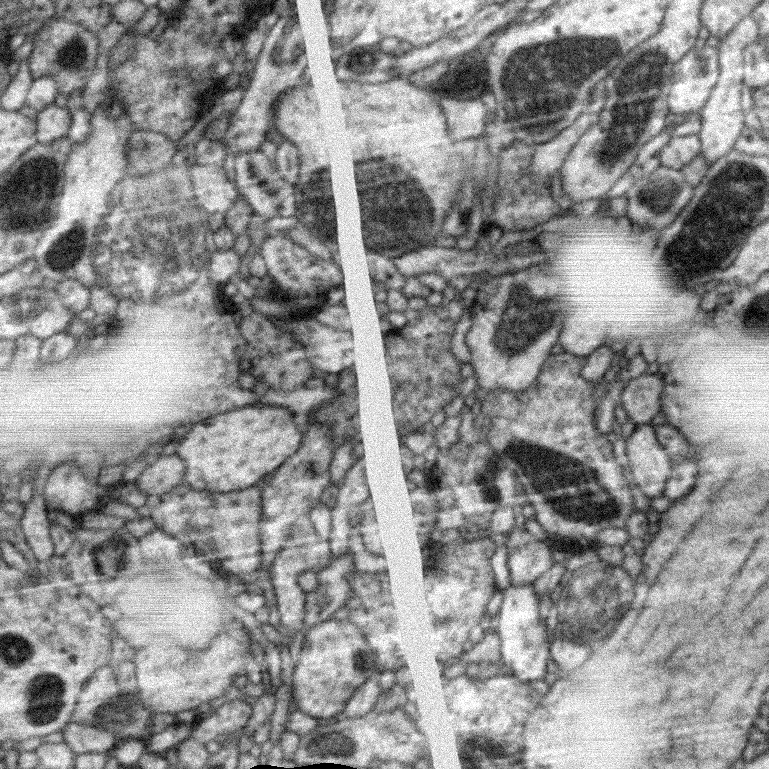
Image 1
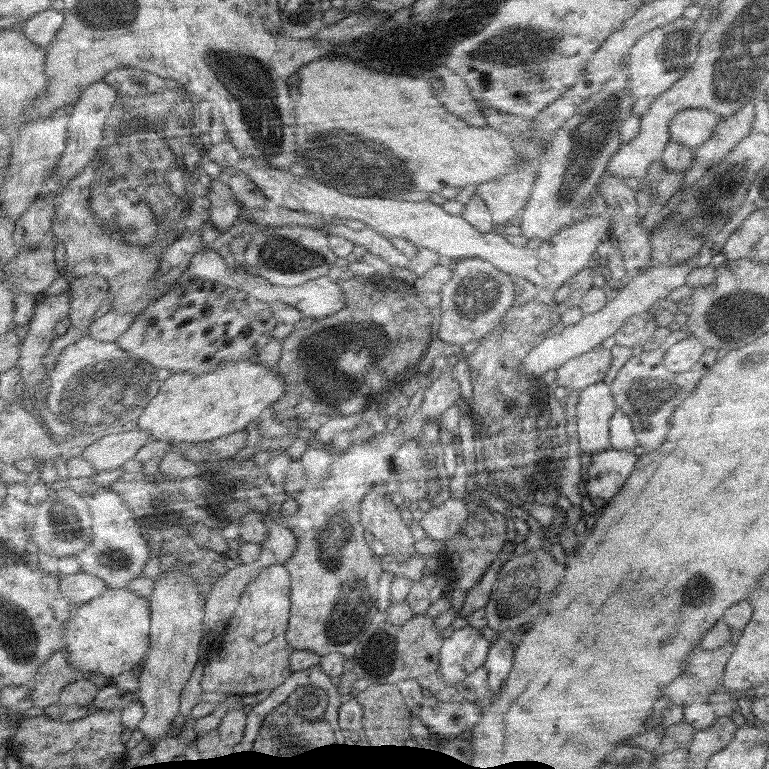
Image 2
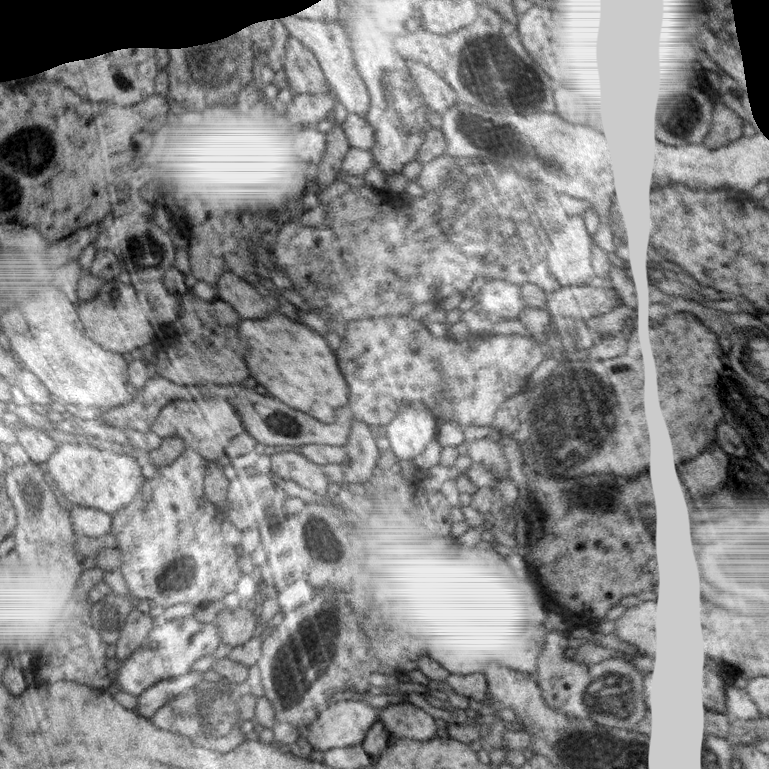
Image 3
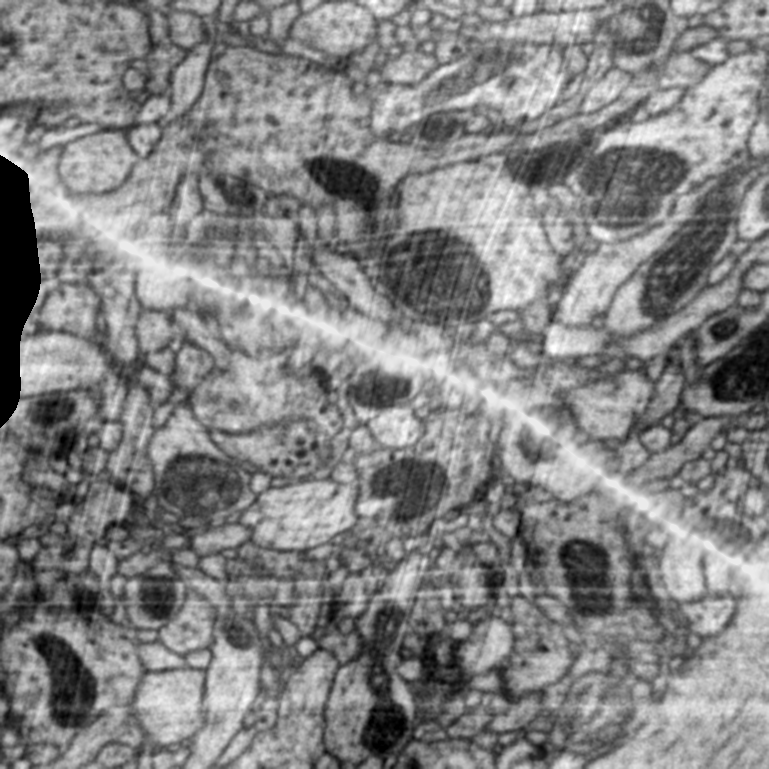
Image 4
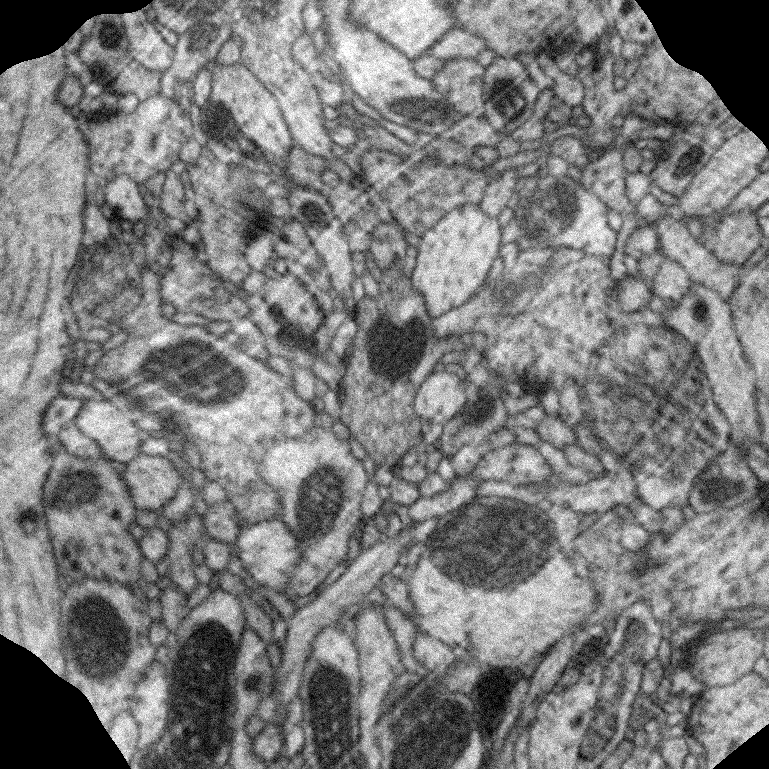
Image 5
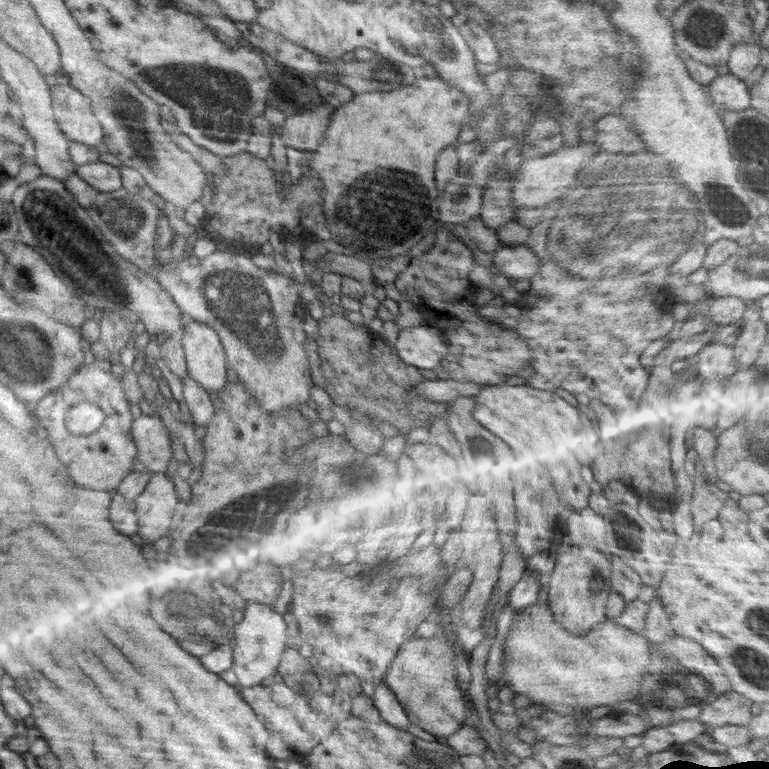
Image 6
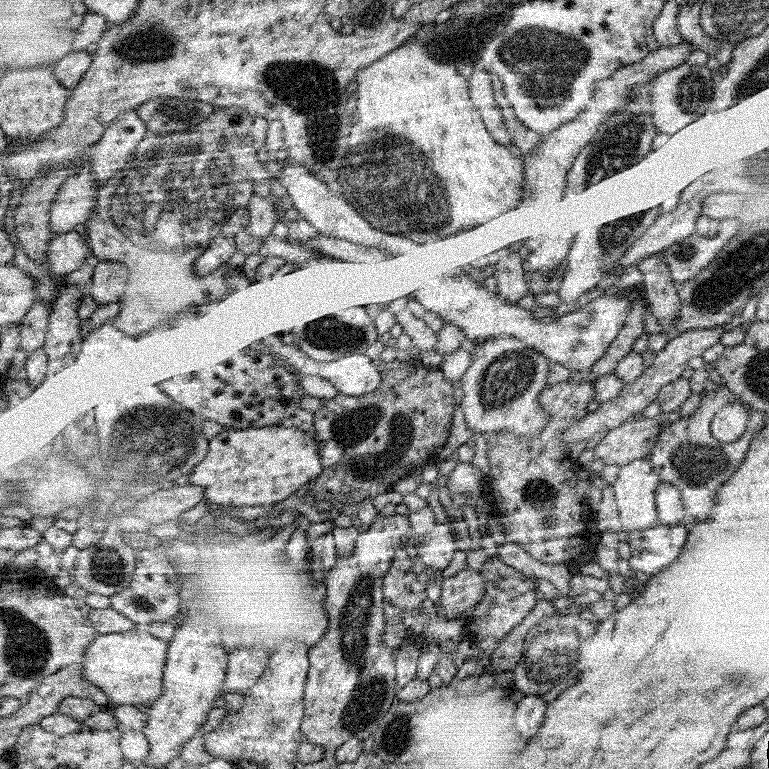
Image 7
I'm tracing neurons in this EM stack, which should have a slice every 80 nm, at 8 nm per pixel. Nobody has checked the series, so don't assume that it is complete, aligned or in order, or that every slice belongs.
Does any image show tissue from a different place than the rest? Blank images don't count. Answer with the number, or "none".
none

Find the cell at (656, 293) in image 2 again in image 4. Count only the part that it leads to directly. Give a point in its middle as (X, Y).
(666, 464)

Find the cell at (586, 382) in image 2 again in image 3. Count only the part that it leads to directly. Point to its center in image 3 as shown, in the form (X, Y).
(410, 722)

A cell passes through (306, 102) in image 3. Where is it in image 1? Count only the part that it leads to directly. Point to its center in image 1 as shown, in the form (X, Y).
(25, 365)

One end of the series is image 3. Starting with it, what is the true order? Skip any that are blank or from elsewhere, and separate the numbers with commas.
3, 6, 1, 5, 4, 7, 2

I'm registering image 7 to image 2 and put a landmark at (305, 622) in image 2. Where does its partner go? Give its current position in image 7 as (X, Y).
(321, 712)

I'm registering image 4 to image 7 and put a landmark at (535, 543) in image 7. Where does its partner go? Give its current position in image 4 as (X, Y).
(577, 599)

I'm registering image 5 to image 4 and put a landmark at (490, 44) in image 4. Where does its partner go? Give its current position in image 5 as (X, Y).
(615, 738)

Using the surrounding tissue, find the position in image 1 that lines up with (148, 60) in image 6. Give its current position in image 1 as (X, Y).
(611, 32)

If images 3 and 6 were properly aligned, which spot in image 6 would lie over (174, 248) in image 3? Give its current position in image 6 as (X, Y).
(618, 501)

